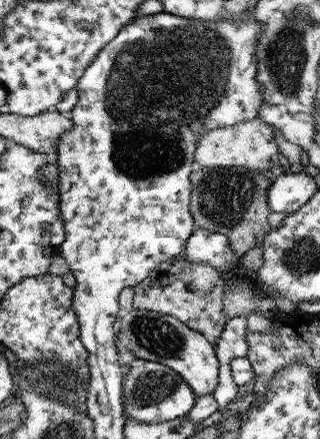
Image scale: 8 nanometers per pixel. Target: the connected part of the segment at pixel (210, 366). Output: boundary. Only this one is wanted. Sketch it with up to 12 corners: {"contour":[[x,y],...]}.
{"contour":[[121,314],[120,343],[178,371],[197,398],[219,385],[206,336],[176,316]]}

